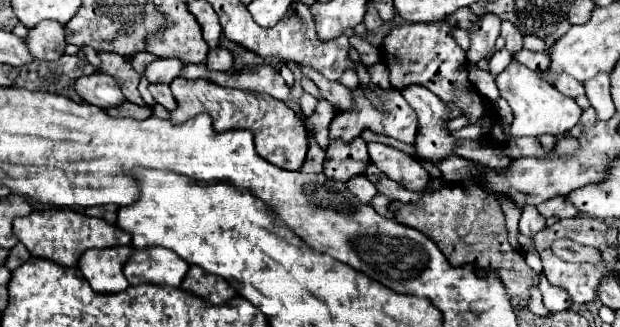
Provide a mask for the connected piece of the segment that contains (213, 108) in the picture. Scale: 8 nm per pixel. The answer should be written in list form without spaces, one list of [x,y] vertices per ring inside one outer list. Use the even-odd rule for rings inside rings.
[[[174,78],[170,82],[170,88],[174,92],[174,98],[178,102],[178,108],[170,112],[172,124],[182,124],[202,112],[210,114],[214,120],[214,130],[250,130],[254,132],[254,144],[256,152],[264,156],[270,164],[284,168],[284,170],[300,170],[302,162],[308,152],[308,132],[304,128],[304,122],[300,116],[288,108],[284,102],[258,92],[244,92],[244,90],[232,90],[222,88],[208,80],[188,80],[188,78]],[[268,156],[268,158],[266,158]]]

